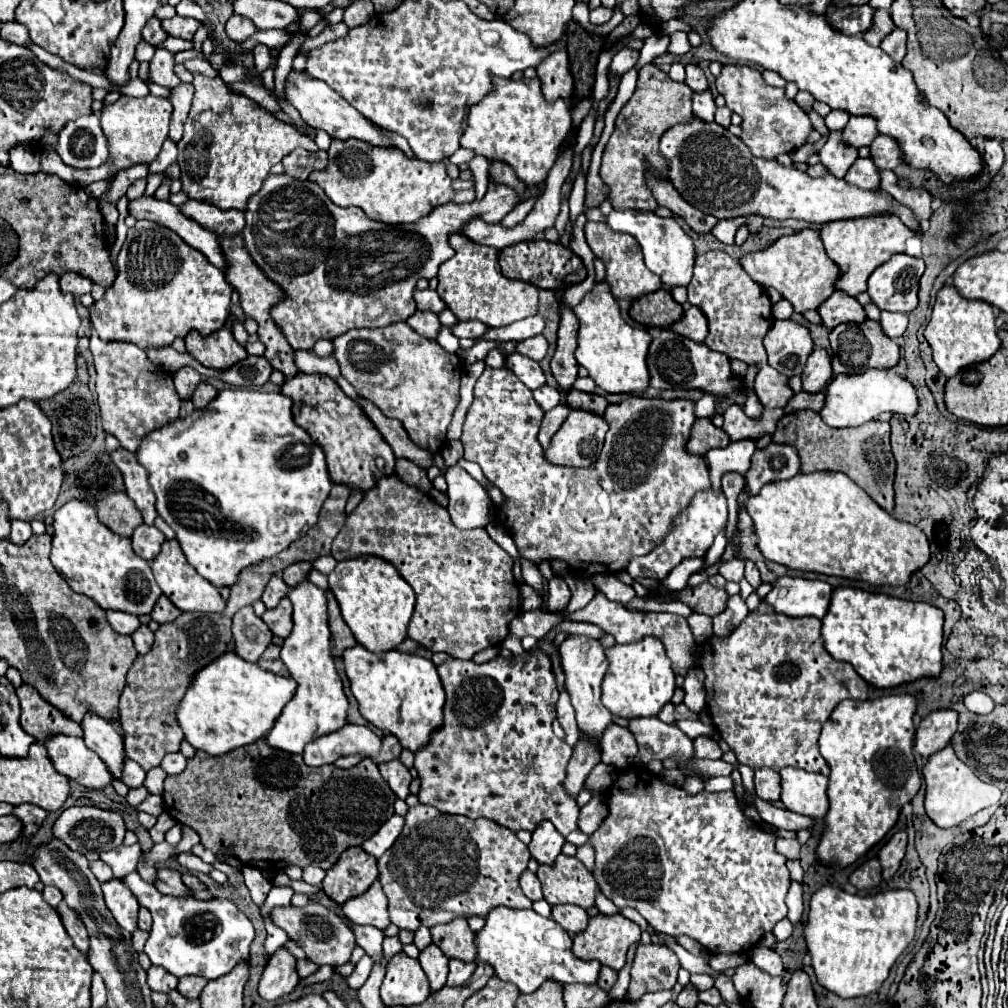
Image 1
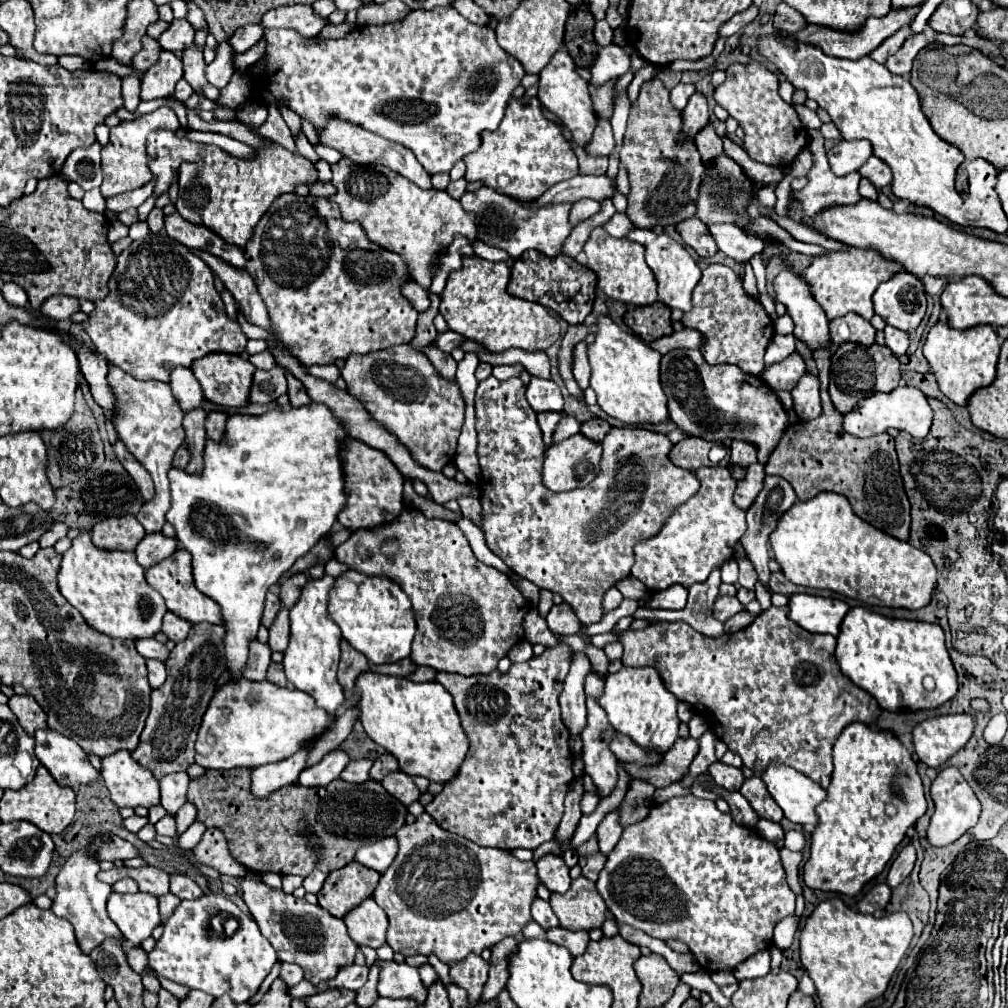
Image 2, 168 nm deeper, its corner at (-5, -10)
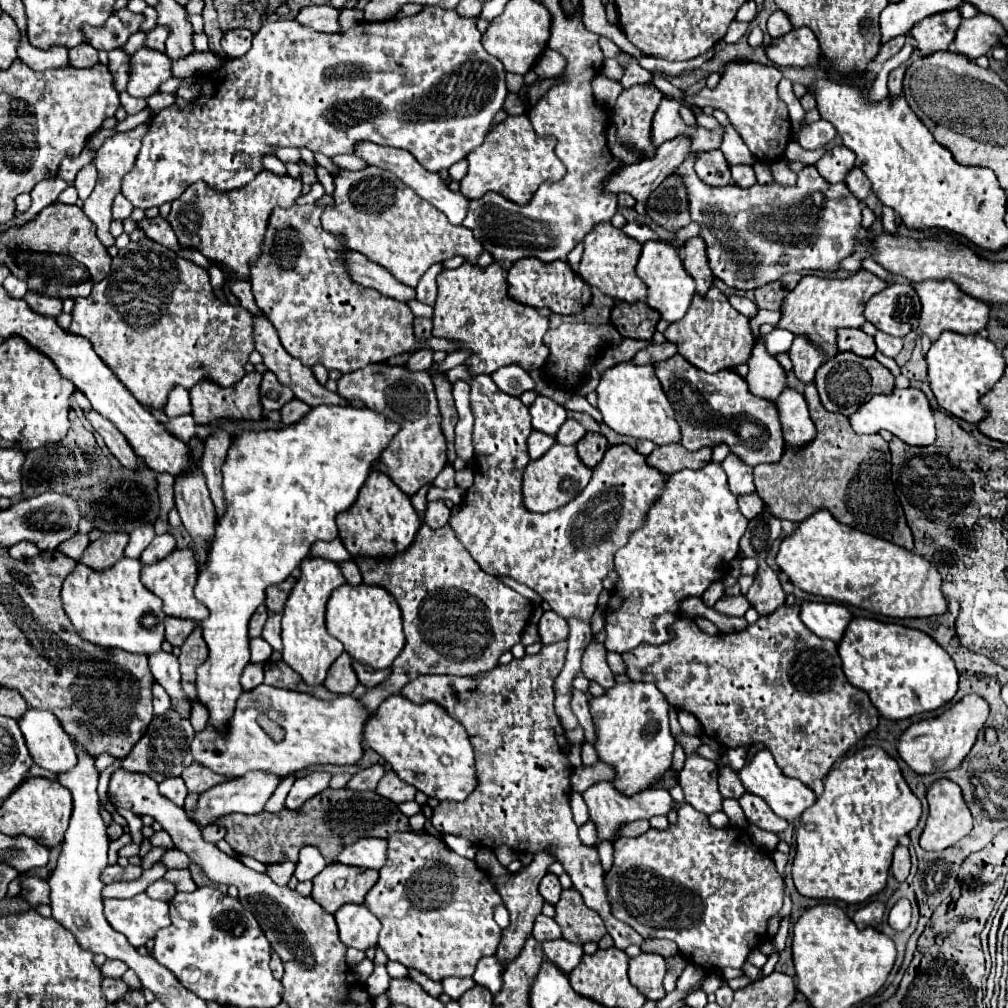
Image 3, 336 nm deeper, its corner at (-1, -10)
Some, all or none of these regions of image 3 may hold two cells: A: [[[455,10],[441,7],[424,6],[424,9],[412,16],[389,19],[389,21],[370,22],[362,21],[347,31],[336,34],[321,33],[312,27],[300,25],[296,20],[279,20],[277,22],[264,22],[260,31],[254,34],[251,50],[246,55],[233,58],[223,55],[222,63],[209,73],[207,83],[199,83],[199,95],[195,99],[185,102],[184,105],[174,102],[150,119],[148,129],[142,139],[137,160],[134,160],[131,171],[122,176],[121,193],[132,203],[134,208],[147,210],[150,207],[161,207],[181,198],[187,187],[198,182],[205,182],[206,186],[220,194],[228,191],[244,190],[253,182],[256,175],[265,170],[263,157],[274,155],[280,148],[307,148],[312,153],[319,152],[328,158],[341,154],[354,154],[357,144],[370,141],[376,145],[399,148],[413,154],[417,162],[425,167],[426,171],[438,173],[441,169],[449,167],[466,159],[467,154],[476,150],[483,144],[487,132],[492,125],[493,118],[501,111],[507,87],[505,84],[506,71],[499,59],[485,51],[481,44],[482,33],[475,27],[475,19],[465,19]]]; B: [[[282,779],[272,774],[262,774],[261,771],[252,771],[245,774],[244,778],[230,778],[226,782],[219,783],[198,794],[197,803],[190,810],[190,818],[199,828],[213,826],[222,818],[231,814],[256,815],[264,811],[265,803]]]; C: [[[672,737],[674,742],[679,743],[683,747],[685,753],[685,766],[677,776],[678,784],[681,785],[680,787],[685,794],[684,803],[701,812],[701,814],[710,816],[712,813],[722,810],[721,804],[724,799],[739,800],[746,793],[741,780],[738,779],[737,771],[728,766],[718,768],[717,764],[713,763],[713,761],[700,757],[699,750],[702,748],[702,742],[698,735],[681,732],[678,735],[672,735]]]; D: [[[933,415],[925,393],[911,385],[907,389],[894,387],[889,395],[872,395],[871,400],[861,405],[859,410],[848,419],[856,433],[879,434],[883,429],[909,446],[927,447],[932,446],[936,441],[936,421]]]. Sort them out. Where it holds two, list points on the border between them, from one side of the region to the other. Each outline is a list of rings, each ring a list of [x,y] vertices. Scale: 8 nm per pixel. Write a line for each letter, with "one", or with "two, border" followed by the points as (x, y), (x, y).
A: one
B: one
C: two, border (720, 768), (717, 775), (717, 784), (718, 792), (723, 799)
D: one

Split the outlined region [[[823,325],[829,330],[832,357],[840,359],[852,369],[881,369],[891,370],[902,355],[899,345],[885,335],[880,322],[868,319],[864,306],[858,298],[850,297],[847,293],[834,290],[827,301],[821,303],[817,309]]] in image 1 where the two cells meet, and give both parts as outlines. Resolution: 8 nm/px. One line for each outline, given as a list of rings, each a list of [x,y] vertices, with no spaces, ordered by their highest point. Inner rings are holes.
[[[834,290],[827,301],[817,309],[823,325],[829,330],[842,323],[864,323],[868,316],[858,298],[850,297],[847,293]]]
[[[867,319],[864,323],[842,323],[830,330],[830,347],[832,348],[832,357],[840,359],[852,369],[881,369],[891,370],[895,367],[902,355],[899,345],[885,335],[882,331],[880,322]]]

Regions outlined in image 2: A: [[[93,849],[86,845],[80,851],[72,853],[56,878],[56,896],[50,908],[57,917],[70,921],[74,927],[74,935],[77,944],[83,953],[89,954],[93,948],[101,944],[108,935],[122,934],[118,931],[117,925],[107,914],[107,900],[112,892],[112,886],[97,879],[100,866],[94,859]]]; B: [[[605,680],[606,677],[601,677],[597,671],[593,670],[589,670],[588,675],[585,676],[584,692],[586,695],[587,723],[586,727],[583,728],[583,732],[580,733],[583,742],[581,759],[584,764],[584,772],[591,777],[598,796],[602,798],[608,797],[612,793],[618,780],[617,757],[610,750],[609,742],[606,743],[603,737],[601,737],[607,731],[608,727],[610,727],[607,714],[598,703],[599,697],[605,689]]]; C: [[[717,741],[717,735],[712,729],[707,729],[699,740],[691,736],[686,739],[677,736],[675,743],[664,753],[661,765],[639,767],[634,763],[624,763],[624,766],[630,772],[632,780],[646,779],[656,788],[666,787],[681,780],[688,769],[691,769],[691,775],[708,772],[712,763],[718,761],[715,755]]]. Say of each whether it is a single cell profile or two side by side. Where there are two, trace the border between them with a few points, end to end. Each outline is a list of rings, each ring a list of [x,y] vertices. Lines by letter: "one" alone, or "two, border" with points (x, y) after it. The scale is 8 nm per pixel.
A: one
B: one
C: two, border (698, 740), (697, 751), (688, 768)

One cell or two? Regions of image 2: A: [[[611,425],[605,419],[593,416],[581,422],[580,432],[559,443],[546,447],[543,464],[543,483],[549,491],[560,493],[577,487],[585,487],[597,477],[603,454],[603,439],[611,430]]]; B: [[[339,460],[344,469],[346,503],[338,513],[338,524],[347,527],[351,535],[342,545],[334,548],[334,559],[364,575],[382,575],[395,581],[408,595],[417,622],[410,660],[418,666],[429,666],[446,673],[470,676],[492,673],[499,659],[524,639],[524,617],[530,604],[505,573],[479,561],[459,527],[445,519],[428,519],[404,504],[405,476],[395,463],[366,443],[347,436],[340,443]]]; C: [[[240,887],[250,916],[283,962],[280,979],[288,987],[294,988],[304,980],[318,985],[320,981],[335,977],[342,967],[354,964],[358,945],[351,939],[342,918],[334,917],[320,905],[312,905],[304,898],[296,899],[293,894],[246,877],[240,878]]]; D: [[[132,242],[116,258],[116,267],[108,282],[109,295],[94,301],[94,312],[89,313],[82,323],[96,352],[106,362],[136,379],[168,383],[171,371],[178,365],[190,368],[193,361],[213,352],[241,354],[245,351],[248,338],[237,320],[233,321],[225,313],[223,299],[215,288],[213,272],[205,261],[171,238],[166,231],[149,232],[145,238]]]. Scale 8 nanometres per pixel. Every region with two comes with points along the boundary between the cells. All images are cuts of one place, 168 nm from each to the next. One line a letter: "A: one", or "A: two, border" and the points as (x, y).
A: two, border (580, 433), (591, 438), (601, 442)
B: two, border (404, 504), (394, 519), (370, 528), (359, 528), (352, 532)
C: two, border (283, 962), (292, 962), (298, 965), (303, 972), (304, 979)
D: one

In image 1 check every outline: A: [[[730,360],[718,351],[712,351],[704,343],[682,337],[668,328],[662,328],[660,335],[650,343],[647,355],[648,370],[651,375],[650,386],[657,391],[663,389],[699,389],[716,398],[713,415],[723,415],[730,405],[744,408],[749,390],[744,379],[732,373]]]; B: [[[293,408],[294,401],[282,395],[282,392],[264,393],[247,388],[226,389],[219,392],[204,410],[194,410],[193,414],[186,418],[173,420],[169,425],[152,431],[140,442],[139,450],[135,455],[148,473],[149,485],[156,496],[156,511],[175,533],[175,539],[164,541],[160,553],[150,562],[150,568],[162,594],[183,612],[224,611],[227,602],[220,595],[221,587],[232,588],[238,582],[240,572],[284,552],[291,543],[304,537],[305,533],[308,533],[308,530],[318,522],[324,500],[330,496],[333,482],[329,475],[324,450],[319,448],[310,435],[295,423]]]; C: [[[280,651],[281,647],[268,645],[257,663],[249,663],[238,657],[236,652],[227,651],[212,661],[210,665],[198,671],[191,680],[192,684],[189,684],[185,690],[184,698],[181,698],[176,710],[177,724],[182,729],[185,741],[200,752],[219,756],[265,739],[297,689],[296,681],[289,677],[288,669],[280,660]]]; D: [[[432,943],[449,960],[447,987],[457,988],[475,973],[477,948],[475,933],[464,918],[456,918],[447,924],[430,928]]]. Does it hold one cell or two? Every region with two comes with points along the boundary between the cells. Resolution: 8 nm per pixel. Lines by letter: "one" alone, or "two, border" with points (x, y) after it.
A: one
B: two, border (175, 537), (187, 562), (218, 590)
C: two, border (256, 664), (276, 674), (288, 676)
D: two, border (449, 960), (459, 959), (476, 962)

